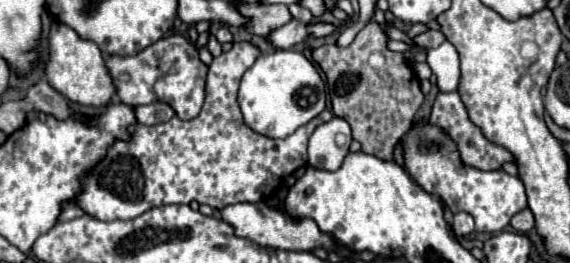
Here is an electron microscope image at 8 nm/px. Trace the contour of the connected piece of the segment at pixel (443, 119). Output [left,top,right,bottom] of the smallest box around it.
[429,92,515,170]

